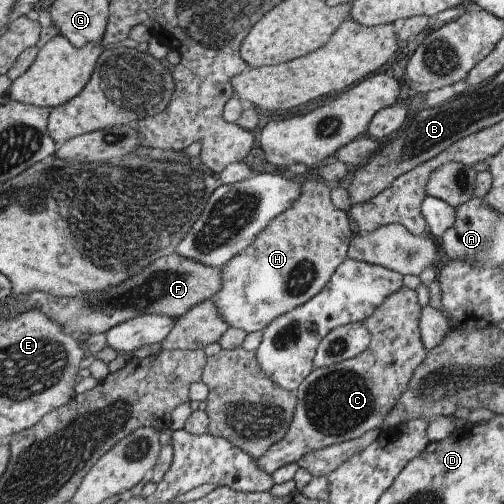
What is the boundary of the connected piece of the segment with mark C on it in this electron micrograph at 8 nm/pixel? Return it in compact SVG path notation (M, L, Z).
M402 287L398 292L390 294L382 306L374 310L370 318L364 319L364 326L370 331L370 346L358 356L352 357L344 362L334 364L324 368L313 368L312 372L304 378L296 390L297 404L294 411L292 424L286 432L286 436L270 446L264 456L257 458L258 466L272 474L282 466L290 463L300 462L310 452L328 448L347 440L357 439L364 436L367 432L374 429L380 429L388 412L396 406L400 400L402 392L408 388L416 368L424 362L427 350L420 338L420 317L422 309L418 302L418 295L415 290L408 287Z

